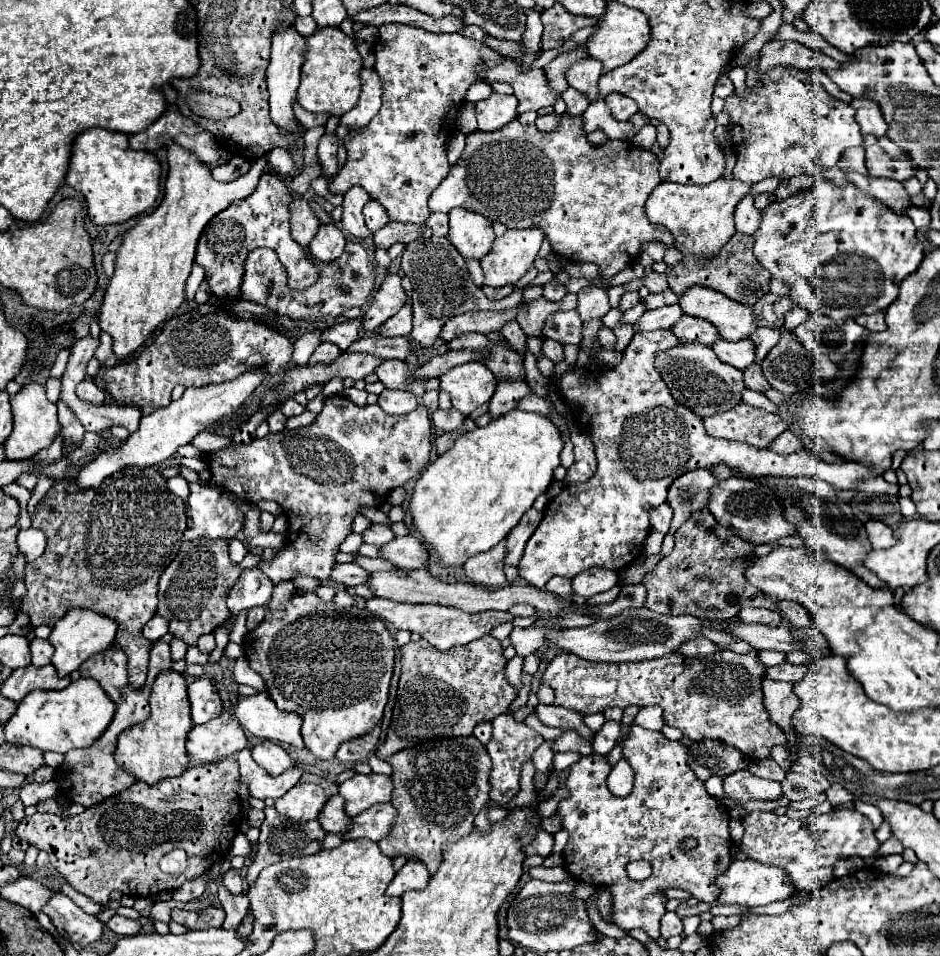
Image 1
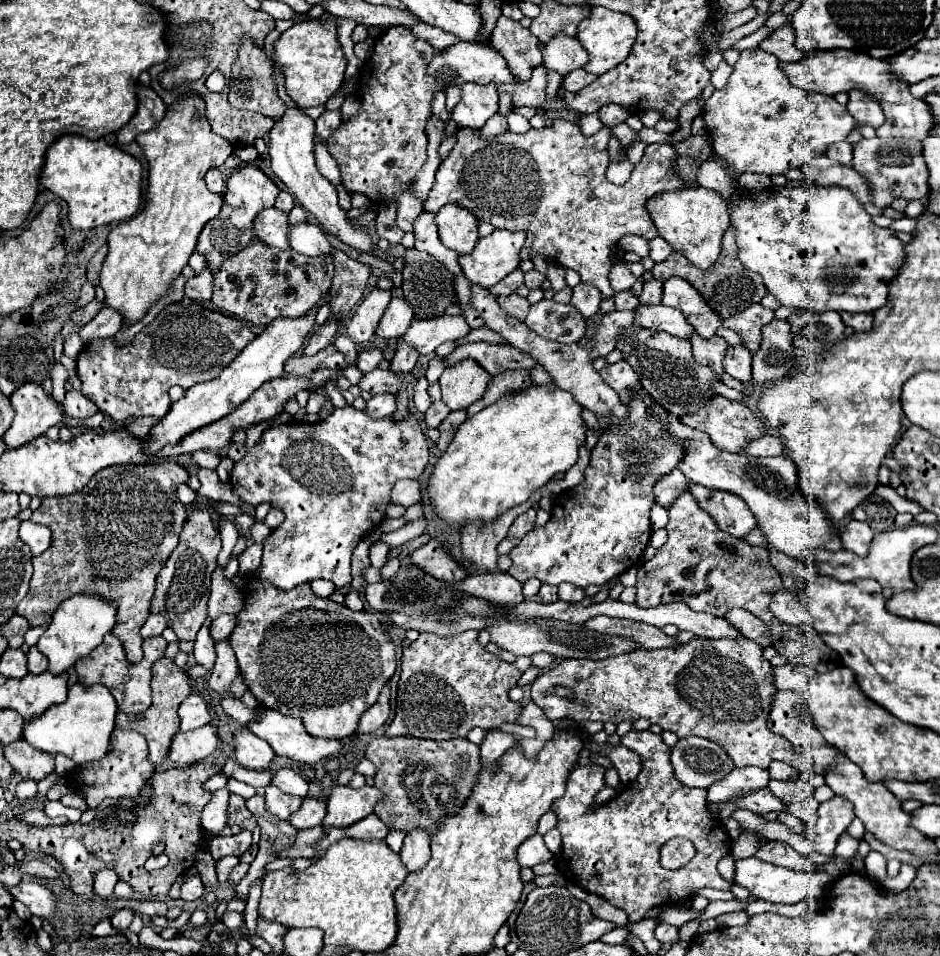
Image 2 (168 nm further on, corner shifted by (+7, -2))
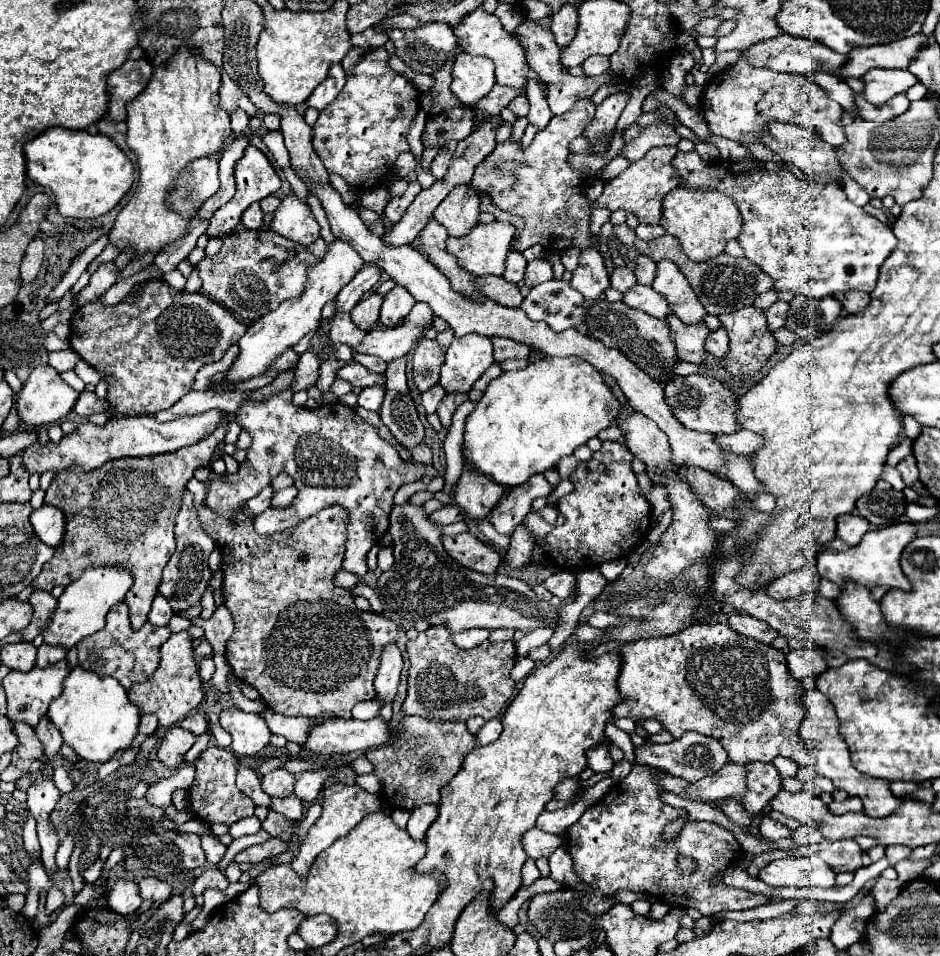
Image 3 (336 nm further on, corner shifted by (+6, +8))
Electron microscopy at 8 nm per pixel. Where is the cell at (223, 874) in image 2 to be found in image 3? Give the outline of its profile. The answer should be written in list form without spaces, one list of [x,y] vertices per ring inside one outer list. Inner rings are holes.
[[[203,833],[201,835],[201,843],[203,843],[203,851],[205,851],[207,861],[213,863],[213,865],[217,865],[223,859],[227,847],[217,837],[213,837],[211,833]]]

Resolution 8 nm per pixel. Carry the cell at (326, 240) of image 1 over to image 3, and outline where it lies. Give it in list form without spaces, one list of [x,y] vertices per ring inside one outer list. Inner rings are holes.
[[[295,193],[283,197],[281,205],[273,213],[273,223],[269,225],[269,229],[305,247],[319,239],[317,219],[313,217],[309,205]]]

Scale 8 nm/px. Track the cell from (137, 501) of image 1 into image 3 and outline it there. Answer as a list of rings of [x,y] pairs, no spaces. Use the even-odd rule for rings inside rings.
[[[223,415],[223,425],[219,425],[213,435],[175,453],[127,457],[111,461],[95,471],[63,471],[63,475],[57,475],[47,489],[45,503],[55,505],[65,513],[65,537],[51,561],[45,563],[43,571],[33,581],[33,587],[45,591],[51,591],[55,585],[67,587],[79,579],[87,567],[123,563],[131,567],[135,577],[133,587],[125,595],[131,611],[131,625],[133,629],[143,627],[157,595],[161,571],[175,551],[173,527],[185,485],[197,467],[209,465],[209,459],[225,433],[227,415]]]

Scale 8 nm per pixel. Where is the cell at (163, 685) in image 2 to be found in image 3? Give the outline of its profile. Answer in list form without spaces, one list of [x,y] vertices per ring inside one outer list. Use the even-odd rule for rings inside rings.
[[[187,631],[171,635],[163,645],[161,645],[161,663],[151,675],[147,683],[135,685],[129,689],[129,699],[141,707],[143,713],[155,713],[159,717],[159,725],[169,727],[185,719],[187,713],[191,713],[201,701],[203,701],[203,689],[201,689],[201,677],[199,677],[199,667],[195,661],[195,651],[193,651],[193,639],[189,637]]]

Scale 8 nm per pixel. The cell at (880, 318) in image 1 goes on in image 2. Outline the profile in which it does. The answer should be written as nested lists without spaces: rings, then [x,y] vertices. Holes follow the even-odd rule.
[[[842,313],[842,321],[852,331],[870,331],[872,329],[872,313]]]

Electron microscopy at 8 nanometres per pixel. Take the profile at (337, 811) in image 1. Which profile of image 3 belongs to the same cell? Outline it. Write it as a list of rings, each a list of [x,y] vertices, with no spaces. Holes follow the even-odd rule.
[[[289,795],[283,799],[271,799],[271,811],[281,813],[283,817],[287,817],[291,821],[299,821],[301,813],[303,813],[303,803],[295,795]]]

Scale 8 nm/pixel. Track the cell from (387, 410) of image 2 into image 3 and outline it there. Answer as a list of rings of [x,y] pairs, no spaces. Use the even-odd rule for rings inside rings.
[[[377,383],[377,385],[371,385],[371,387],[361,389],[361,393],[357,395],[357,403],[363,409],[379,411],[379,407],[383,403],[383,397],[385,397],[385,385],[383,383]]]

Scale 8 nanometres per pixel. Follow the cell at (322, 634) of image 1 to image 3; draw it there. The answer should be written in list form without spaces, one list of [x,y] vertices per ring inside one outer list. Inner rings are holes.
[[[191,479],[187,483],[187,489],[193,493],[193,503],[195,503],[195,509],[197,509],[197,519],[201,521],[201,527],[203,531],[207,531],[207,535],[211,535],[211,539],[215,541],[217,547],[221,547],[223,551],[223,565],[221,565],[221,571],[223,571],[223,599],[225,599],[225,607],[231,611],[231,617],[235,621],[235,631],[227,643],[227,661],[229,665],[233,667],[233,673],[237,679],[253,685],[261,699],[267,703],[267,707],[275,713],[281,713],[285,717],[299,717],[299,715],[305,715],[305,717],[317,717],[319,713],[327,711],[327,713],[335,713],[337,717],[341,719],[349,719],[351,717],[351,709],[355,703],[359,701],[367,701],[367,699],[373,699],[375,697],[375,687],[373,687],[373,679],[375,679],[375,673],[379,669],[379,659],[381,659],[381,651],[387,643],[395,641],[397,637],[397,625],[393,621],[389,621],[387,617],[383,615],[375,615],[375,613],[361,613],[357,611],[355,603],[353,603],[353,595],[351,591],[343,589],[343,587],[337,587],[335,585],[335,575],[341,571],[341,565],[343,565],[343,551],[345,551],[345,541],[347,541],[347,523],[349,523],[349,515],[347,515],[347,509],[343,505],[329,505],[325,509],[321,509],[319,513],[311,515],[309,519],[301,521],[297,527],[281,531],[279,535],[259,535],[255,529],[253,529],[253,517],[247,515],[243,509],[239,509],[235,521],[233,521],[233,515],[219,515],[215,511],[211,511],[203,501],[205,501],[205,485],[197,479]],[[299,555],[307,555],[307,563],[303,563],[299,559]]]

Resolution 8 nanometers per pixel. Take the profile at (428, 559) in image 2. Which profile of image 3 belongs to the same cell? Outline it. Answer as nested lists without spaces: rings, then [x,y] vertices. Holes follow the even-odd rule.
[[[463,533],[457,537],[443,537],[443,545],[457,563],[479,573],[495,573],[499,571],[503,561],[503,557],[493,545],[481,543],[471,533]]]

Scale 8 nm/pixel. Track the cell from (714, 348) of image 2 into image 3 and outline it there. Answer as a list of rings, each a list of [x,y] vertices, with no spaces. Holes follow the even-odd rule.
[[[673,313],[667,315],[667,325],[671,329],[671,339],[675,343],[675,349],[679,351],[679,359],[687,363],[701,363],[705,361],[705,339],[709,335],[709,329],[705,323],[697,325],[685,325],[679,321]]]

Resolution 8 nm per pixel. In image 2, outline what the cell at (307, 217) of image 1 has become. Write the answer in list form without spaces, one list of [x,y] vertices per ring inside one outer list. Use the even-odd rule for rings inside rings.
[[[276,207],[264,209],[254,221],[254,227],[262,243],[278,249],[290,249],[290,241],[288,241],[290,223],[286,211],[280,211]]]

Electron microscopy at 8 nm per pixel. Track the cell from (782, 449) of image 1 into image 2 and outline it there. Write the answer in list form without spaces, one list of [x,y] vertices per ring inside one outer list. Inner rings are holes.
[[[764,435],[756,441],[752,441],[746,449],[744,455],[750,457],[774,457],[774,455],[784,455],[784,445],[778,435]]]

